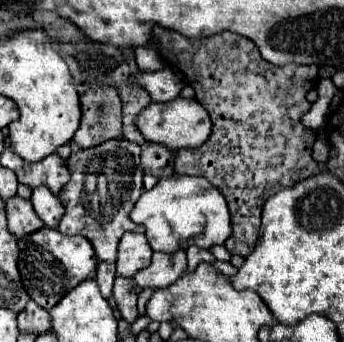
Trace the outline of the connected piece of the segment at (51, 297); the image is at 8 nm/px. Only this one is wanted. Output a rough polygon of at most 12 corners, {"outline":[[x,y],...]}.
{"outline":[[43,226],[19,238],[21,282],[51,310],[95,276],[87,238]]}

